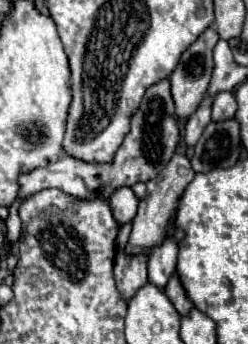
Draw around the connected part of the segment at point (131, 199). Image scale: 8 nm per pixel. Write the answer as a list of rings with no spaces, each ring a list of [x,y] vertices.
[[[118,189],[118,193],[114,193],[114,197],[110,199],[112,215],[120,227],[134,219],[136,207],[138,207],[138,199],[132,189]]]

